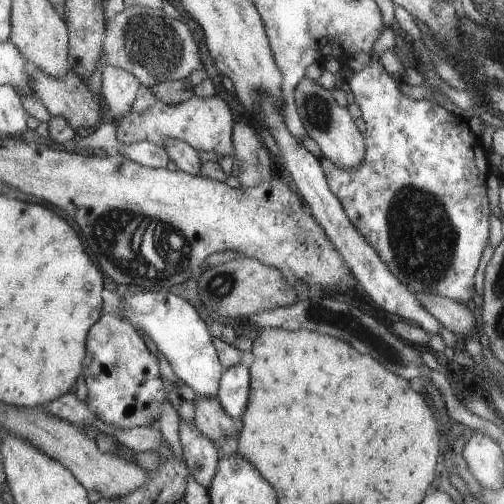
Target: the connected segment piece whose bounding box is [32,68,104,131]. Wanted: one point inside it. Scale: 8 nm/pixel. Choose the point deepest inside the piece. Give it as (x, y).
(72, 99)

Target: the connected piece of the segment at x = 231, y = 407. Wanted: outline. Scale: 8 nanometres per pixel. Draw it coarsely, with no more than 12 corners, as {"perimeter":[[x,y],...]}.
{"perimeter":[[224,369],[216,399],[238,424],[248,399],[249,369]]}

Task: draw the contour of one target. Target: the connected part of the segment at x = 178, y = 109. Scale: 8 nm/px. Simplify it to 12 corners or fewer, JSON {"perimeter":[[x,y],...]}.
{"perimeter":[[137,89],[111,125],[123,144],[177,138],[222,158],[231,110],[216,95],[175,106]]}

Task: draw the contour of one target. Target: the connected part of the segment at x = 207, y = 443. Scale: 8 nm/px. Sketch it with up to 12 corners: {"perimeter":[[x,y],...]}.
{"perimeter":[[180,419],[178,436],[190,476],[208,490],[216,446]]}

